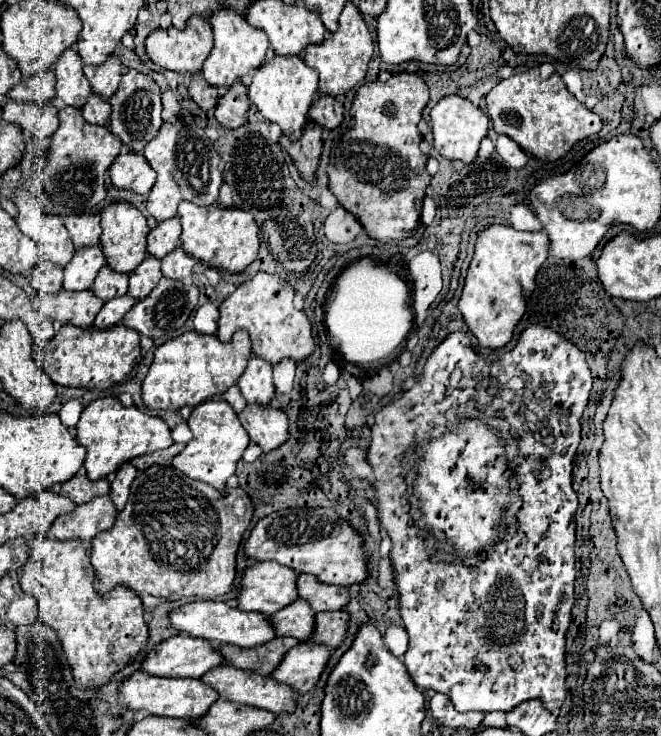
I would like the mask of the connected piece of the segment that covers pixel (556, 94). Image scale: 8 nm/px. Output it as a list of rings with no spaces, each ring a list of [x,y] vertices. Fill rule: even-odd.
[[[538,65],[516,71],[512,77],[498,81],[486,95],[486,105],[494,131],[512,137],[524,151],[538,159],[558,159],[566,155],[576,141],[582,141],[602,129],[600,115],[580,103],[566,89],[558,73],[542,79]]]

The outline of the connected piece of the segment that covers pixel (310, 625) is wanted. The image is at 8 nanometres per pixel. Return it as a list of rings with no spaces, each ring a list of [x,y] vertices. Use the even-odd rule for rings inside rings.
[[[302,599],[282,607],[280,611],[266,615],[272,627],[276,627],[276,637],[294,637],[298,641],[306,641],[314,629],[314,611]]]

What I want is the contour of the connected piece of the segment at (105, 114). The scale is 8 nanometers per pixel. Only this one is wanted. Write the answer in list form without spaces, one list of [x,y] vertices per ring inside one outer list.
[[[90,95],[90,99],[82,105],[82,115],[88,123],[94,125],[108,125],[110,117],[110,103],[100,95]]]

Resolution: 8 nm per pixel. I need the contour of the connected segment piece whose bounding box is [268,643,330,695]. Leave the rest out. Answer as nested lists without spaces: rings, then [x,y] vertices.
[[[302,643],[286,653],[286,659],[268,675],[278,683],[286,683],[294,693],[304,695],[310,691],[330,657],[330,649],[316,643]]]

